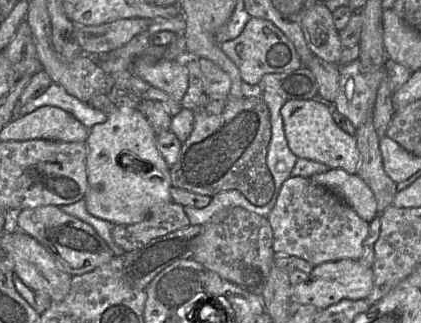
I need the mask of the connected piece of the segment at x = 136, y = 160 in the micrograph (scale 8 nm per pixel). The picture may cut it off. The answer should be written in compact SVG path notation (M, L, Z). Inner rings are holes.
M108 94L94 95L89 104L106 114L104 123L89 129L87 145L88 186L85 194L88 212L113 224L134 224L144 220L158 204L171 202L170 167L157 149L156 134L138 109L118 106Z

